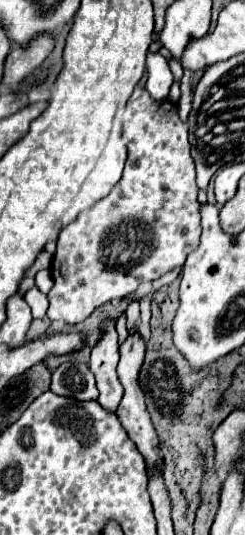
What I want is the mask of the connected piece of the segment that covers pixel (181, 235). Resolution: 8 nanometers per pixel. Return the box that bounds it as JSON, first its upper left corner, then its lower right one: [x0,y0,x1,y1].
[47,87,201,325]

